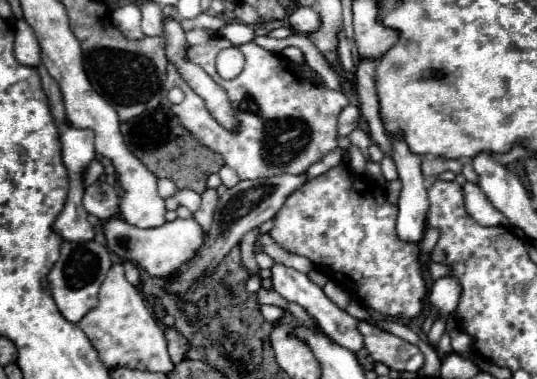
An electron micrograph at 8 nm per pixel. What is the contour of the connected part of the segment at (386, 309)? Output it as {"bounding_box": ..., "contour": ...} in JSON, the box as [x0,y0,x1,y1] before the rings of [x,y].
{"bounding_box":[270,164,426,318],"contour":[[[340,164],[332,170],[328,170],[326,174],[314,178],[314,182],[306,182],[302,186],[302,192],[300,194],[292,194],[292,202],[286,202],[280,212],[276,214],[276,220],[274,220],[274,228],[270,230],[270,236],[288,252],[292,254],[300,254],[300,256],[306,256],[310,262],[314,262],[314,266],[324,272],[326,276],[330,278],[338,278],[336,282],[340,282],[340,286],[352,294],[360,304],[376,310],[378,314],[382,316],[406,316],[406,318],[412,318],[412,316],[418,316],[422,310],[424,310],[424,298],[426,298],[426,282],[422,278],[422,268],[420,268],[420,262],[418,262],[418,244],[406,244],[406,242],[400,242],[398,236],[396,236],[396,216],[398,216],[398,208],[392,206],[388,200],[386,200],[386,192],[382,186],[378,186],[374,180],[370,182],[368,178],[360,178],[356,176],[348,166]]]}

